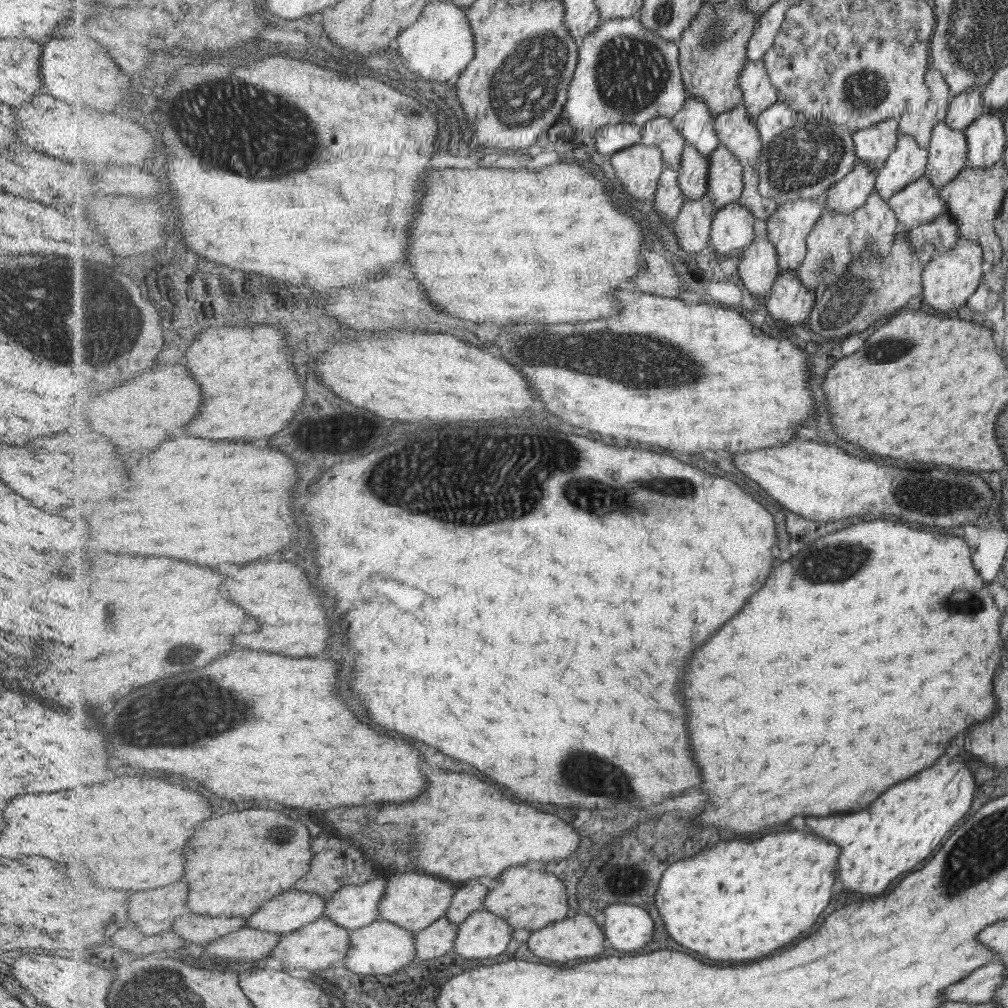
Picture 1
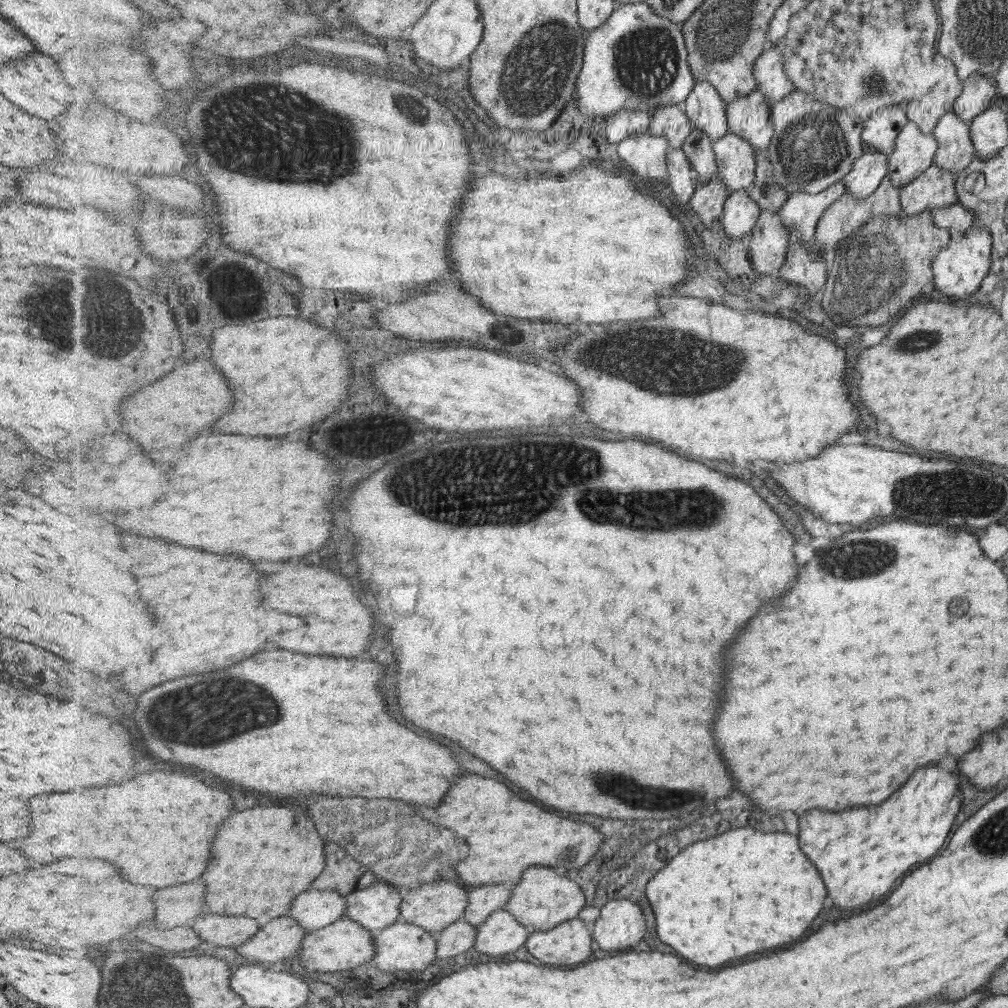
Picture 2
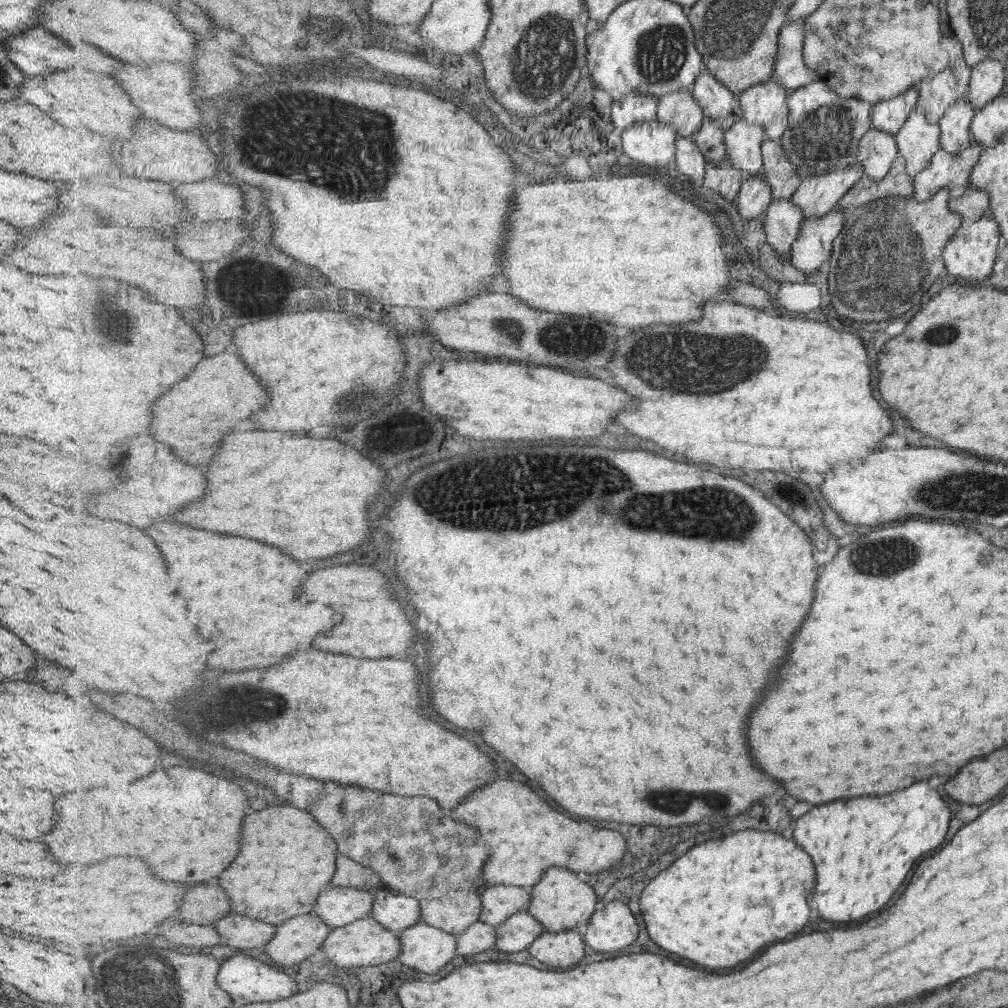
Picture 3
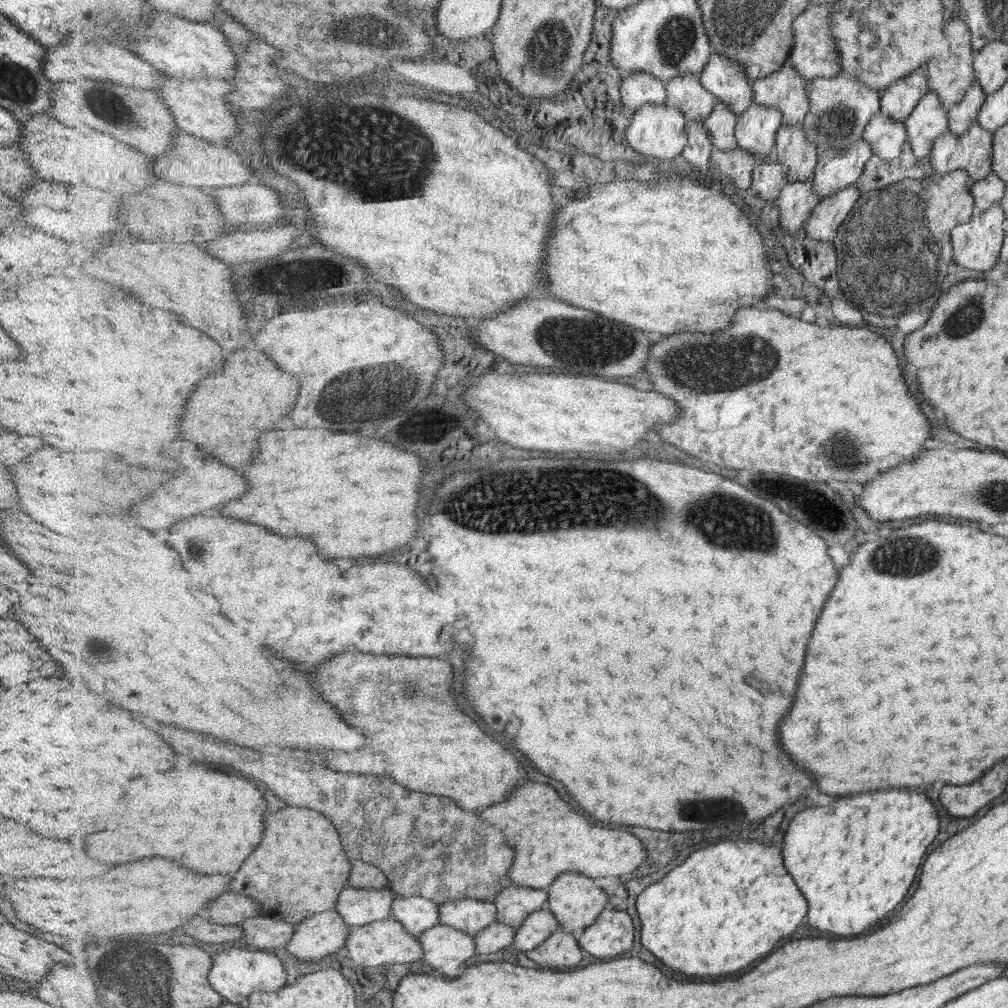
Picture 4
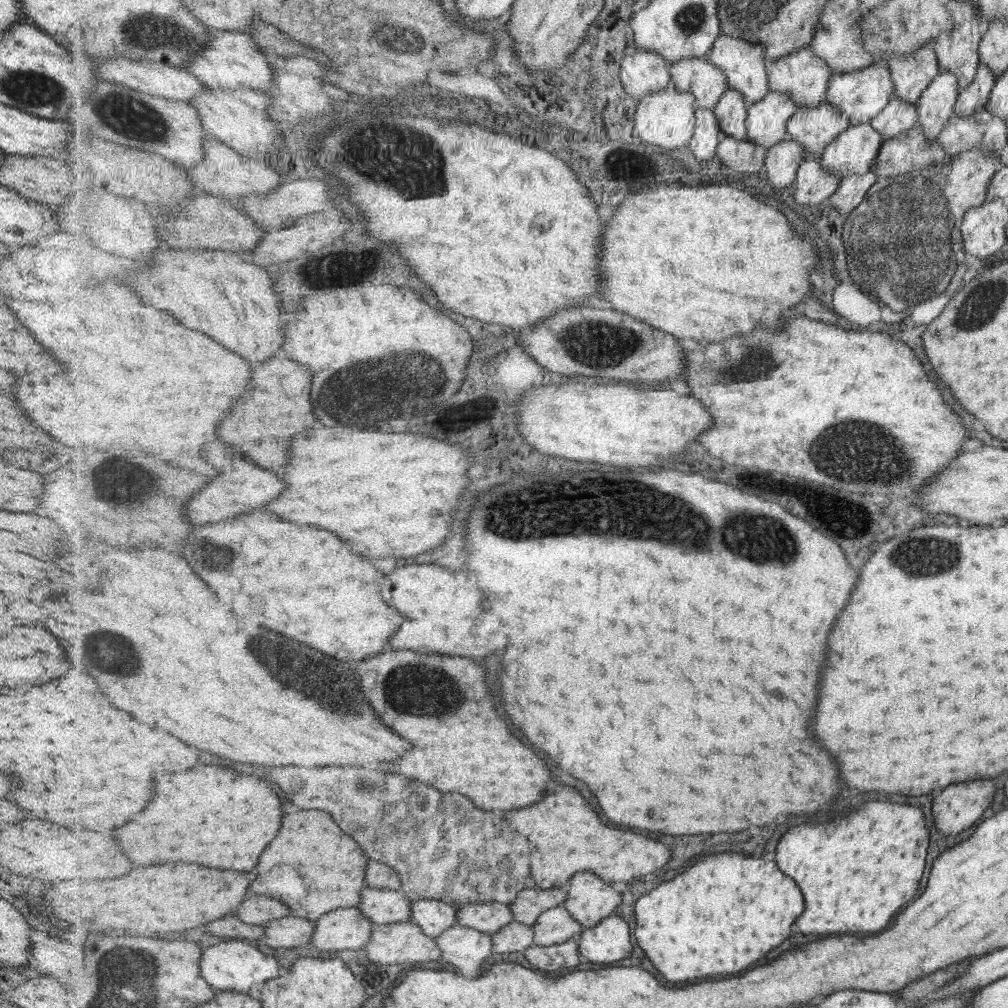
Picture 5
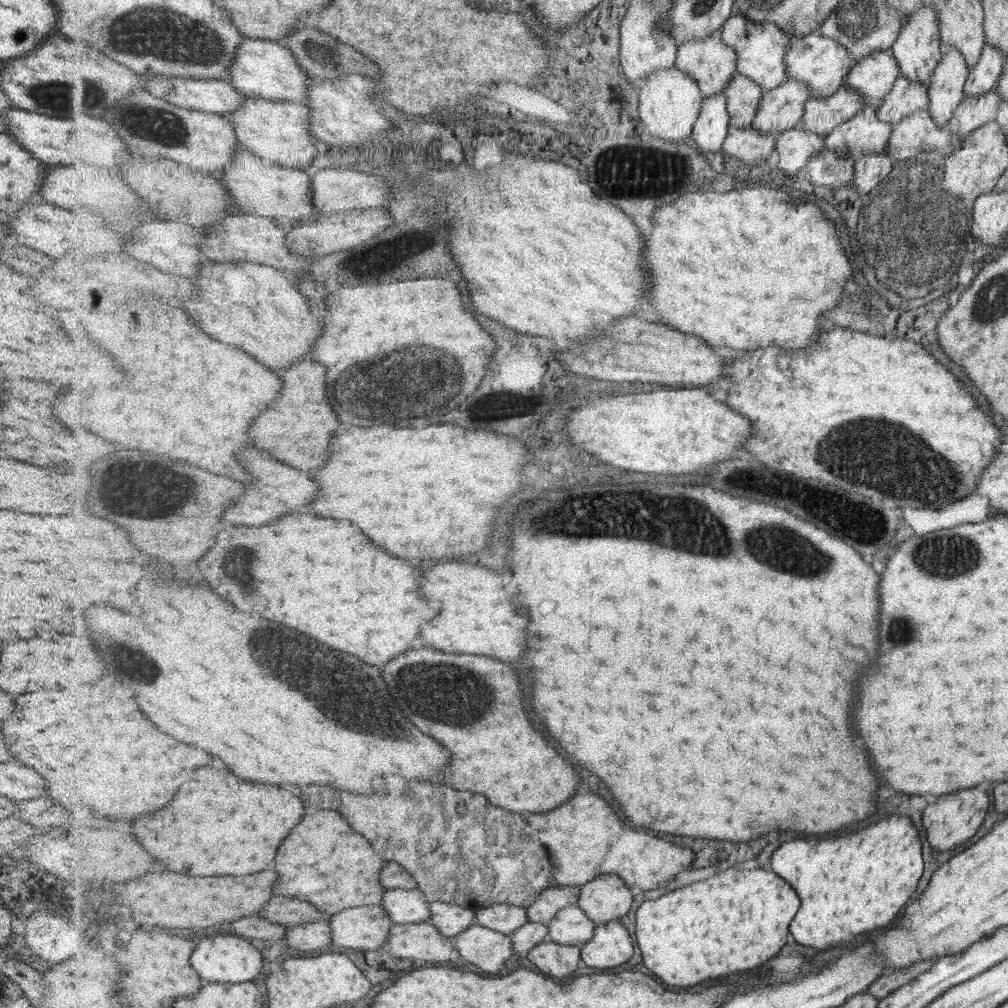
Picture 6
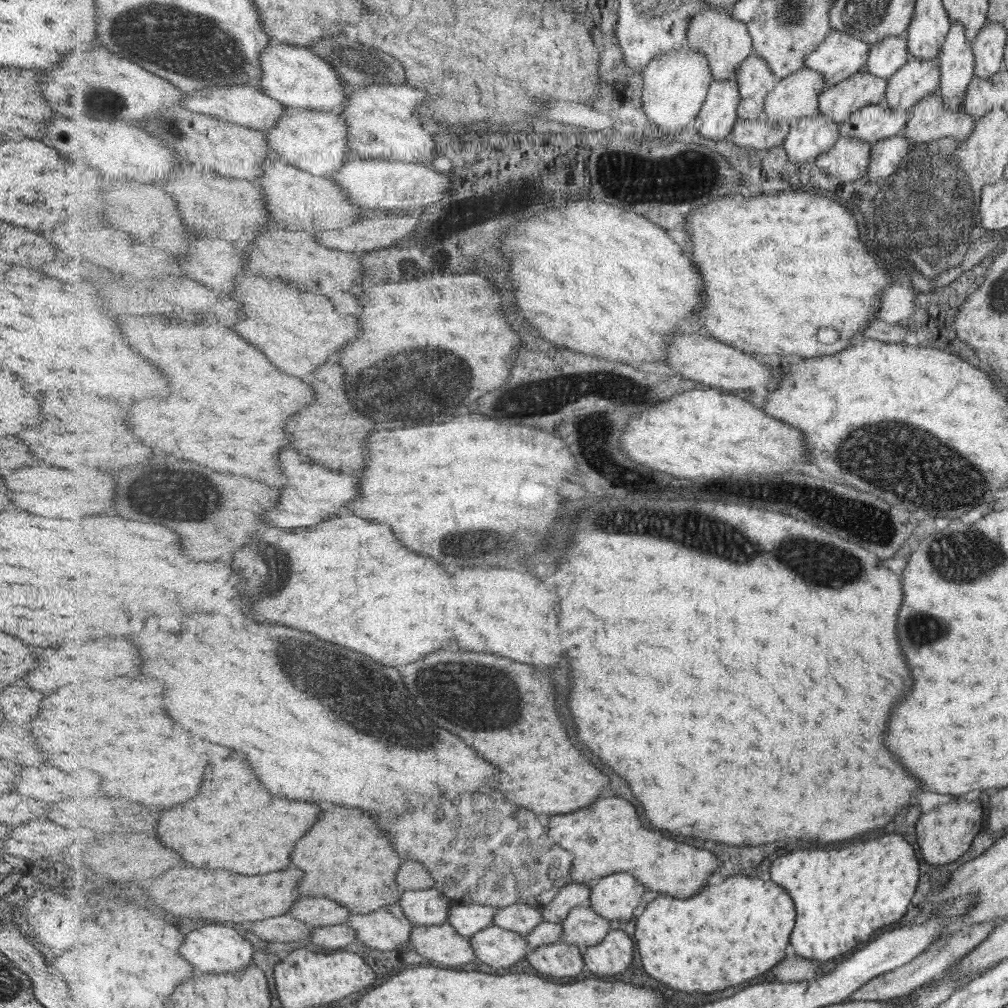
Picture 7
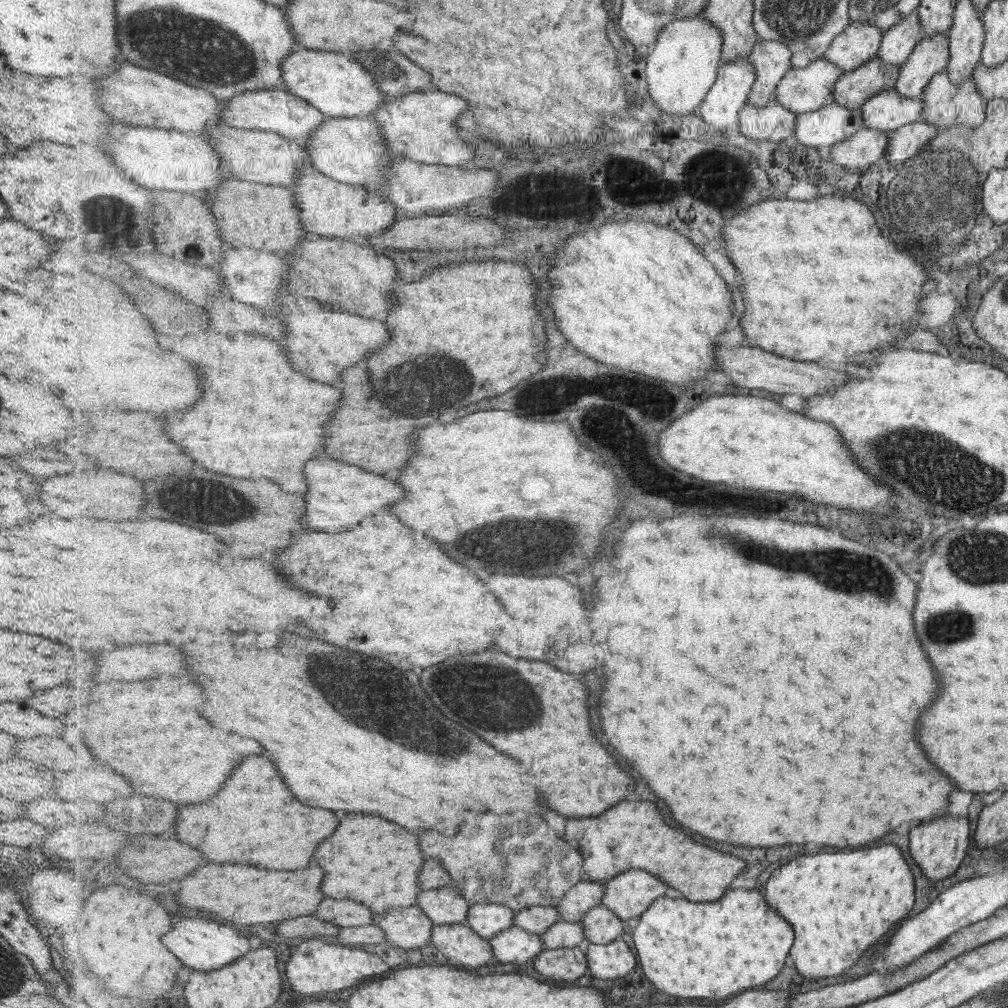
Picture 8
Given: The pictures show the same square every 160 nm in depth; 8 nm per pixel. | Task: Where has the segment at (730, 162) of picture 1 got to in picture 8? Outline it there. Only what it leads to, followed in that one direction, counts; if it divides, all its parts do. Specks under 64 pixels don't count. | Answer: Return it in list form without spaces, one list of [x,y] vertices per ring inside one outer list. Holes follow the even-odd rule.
[[[825,58],[805,68],[792,67],[775,98],[798,115],[820,110],[833,100],[833,89],[844,74],[840,66]]]

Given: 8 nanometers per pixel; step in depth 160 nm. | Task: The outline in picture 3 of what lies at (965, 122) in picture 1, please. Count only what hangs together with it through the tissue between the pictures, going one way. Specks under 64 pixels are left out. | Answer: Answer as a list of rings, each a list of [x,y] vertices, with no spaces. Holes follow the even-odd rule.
[[[983,60],[971,66],[968,90],[964,96],[967,104],[975,112],[979,111],[999,94],[999,90],[1003,88],[1003,80],[1003,66],[998,60]]]

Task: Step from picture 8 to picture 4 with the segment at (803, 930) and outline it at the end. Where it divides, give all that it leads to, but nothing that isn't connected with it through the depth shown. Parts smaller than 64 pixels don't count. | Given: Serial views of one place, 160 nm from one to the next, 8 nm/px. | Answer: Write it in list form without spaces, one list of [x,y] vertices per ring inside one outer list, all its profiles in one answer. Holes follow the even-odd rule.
[[[887,790],[801,812],[785,836],[785,866],[809,898],[809,924],[835,934],[861,934],[889,918],[907,898],[917,868],[939,830],[933,804],[917,792]]]

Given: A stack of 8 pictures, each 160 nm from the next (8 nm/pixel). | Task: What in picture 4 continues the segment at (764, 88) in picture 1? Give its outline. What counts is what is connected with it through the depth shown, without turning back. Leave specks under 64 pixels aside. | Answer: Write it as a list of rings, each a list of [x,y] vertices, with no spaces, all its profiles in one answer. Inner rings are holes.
[[[833,3],[811,5],[794,22],[796,44],[787,64],[793,65],[801,76],[805,76],[810,81],[823,77],[839,77],[843,73],[844,64],[838,48],[838,40],[835,38],[834,29],[832,29],[832,5]]]

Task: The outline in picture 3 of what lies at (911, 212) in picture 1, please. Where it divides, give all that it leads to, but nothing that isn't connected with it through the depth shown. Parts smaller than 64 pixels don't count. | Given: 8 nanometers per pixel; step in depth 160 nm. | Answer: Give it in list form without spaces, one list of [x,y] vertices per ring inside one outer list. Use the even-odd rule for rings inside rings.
[[[971,140],[969,148],[950,153],[938,148],[927,167],[914,177],[913,198],[927,201],[939,189],[947,189],[951,199],[960,197],[968,188],[969,173],[980,158],[983,148]]]

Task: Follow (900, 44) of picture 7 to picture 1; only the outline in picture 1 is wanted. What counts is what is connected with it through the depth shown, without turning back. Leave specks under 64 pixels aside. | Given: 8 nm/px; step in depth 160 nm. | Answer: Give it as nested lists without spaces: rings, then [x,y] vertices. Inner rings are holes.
[[[777,102],[776,105],[757,116],[755,122],[764,143],[762,157],[756,165],[761,177],[759,192],[764,197],[775,199],[779,205],[787,201],[820,197],[836,182],[847,177],[859,161],[853,139],[855,133],[847,125],[838,125],[829,118],[813,118],[808,114],[798,113],[787,102]]]

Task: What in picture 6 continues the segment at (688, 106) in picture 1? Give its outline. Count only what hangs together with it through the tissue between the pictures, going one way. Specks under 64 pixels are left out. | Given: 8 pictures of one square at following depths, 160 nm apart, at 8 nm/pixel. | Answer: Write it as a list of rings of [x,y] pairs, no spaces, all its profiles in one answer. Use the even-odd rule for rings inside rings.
[[[735,9],[732,17],[723,26],[723,40],[731,45],[738,54],[738,73],[757,82],[764,91],[776,90],[787,80],[786,54],[793,46],[794,38],[789,33],[782,32],[781,26],[771,23],[758,23],[745,18],[745,15]]]

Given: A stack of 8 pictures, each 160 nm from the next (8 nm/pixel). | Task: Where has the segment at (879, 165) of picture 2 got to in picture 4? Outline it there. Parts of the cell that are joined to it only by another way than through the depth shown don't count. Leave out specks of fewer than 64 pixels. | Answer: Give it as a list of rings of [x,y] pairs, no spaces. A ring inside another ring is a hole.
[[[885,114],[873,117],[864,130],[864,140],[869,142],[877,155],[886,160],[893,160],[903,152],[905,142],[908,142],[908,130],[905,121],[889,118]]]

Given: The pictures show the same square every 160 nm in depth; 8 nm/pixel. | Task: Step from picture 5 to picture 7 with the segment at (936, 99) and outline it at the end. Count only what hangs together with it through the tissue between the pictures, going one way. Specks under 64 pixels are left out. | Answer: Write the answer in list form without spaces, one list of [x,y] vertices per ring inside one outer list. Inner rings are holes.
[[[951,23],[938,53],[939,94],[945,108],[957,107],[973,77],[974,56],[961,23]]]

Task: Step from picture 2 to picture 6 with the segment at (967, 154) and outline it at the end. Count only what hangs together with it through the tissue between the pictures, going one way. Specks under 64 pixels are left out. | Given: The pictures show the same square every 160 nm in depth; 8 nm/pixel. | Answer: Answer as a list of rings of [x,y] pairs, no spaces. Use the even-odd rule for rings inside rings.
[[[984,43],[979,60],[968,68],[963,95],[971,95],[975,98],[994,89],[999,81],[1004,61],[1005,58],[999,48]]]

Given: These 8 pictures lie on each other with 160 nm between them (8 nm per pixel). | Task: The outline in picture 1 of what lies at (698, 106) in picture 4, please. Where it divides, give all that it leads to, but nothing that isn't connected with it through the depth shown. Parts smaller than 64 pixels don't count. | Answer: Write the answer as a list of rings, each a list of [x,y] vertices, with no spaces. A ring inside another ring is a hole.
[[[659,117],[647,121],[642,129],[642,143],[645,146],[657,146],[662,150],[665,162],[669,163],[673,170],[679,171],[682,165],[682,154],[686,148],[686,140],[681,136],[679,129],[673,124],[673,118]]]

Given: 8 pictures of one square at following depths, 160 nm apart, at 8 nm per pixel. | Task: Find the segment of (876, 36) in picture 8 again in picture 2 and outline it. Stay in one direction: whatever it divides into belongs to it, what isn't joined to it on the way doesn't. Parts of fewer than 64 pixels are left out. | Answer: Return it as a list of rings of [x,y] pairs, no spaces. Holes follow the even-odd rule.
[[[756,90],[748,94],[748,96],[739,98],[739,100],[728,106],[729,133],[745,138],[745,142],[753,144],[753,148],[756,150],[768,150],[773,141],[773,134],[776,133],[776,128],[772,121],[773,104],[775,103],[771,102],[765,96],[765,93],[761,93],[761,90]]]

